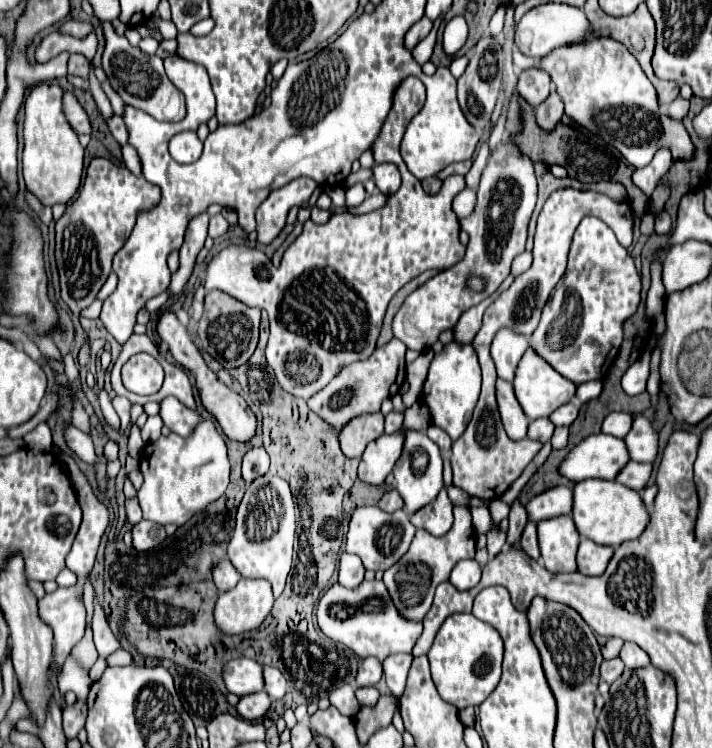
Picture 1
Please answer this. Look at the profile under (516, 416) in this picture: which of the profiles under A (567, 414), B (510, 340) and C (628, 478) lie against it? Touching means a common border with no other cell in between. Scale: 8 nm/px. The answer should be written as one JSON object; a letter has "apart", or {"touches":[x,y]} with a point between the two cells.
{"A":"apart","B":{"touches":[505,380]},"C":"apart"}

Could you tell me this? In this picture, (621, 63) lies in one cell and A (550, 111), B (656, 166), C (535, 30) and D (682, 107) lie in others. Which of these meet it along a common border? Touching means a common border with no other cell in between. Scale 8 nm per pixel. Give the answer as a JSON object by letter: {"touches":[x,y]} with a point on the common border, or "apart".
{"A":{"touches":[562,99]},"B":{"touches":[654,155]},"C":{"touches":[565,46]},"D":{"touches":[672,117]}}

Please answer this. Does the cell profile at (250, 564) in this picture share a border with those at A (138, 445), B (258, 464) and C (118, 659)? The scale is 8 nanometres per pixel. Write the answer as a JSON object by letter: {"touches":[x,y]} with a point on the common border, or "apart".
{"A":"apart","B":{"touches":[257,477]},"C":"apart"}

